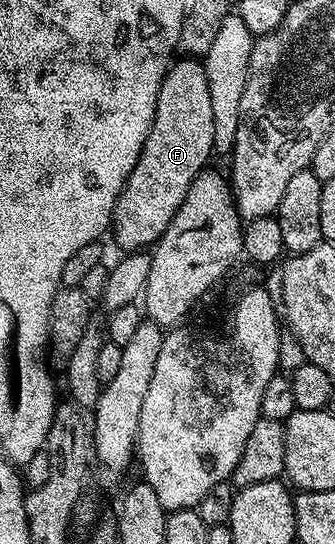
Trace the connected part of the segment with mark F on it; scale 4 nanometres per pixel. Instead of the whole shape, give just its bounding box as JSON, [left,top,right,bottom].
[110,57,214,253]

